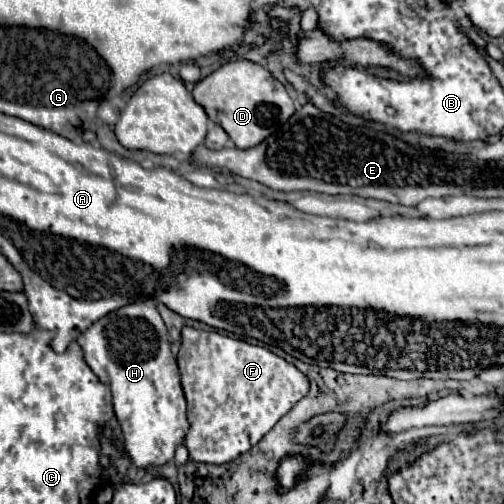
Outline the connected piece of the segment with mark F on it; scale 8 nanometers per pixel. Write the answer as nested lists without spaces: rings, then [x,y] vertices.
[[[189,326],[181,330],[179,372],[189,420],[185,444],[195,462],[235,460],[255,446],[309,390],[307,376],[265,346]]]

